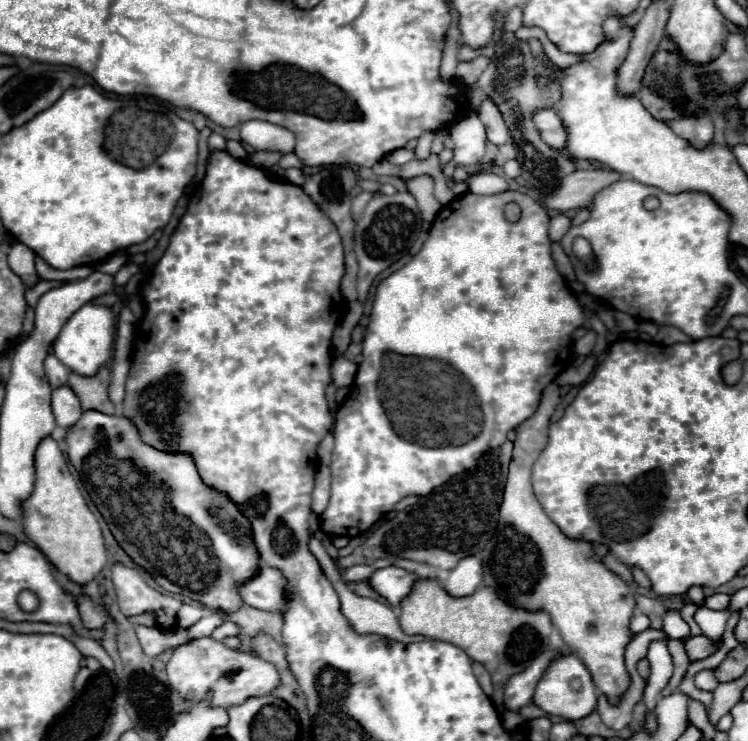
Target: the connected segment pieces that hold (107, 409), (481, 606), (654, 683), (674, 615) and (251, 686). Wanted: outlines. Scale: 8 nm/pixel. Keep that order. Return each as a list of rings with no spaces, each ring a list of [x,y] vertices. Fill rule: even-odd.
[[[102,366],[94,376],[80,376],[76,372],[70,372],[68,384],[74,390],[74,394],[80,398],[84,410],[114,414],[114,404],[108,400],[110,372],[106,366]]]
[[[418,580],[412,594],[400,602],[400,628],[404,634],[420,634],[444,640],[462,648],[474,662],[486,666],[496,688],[506,686],[508,678],[522,672],[530,658],[538,656],[552,634],[552,620],[546,612],[526,612],[508,606],[496,590],[480,588],[472,596],[452,598],[436,580]]]
[[[652,642],[646,658],[652,664],[652,674],[648,678],[648,686],[644,692],[644,704],[648,706],[648,710],[654,710],[660,692],[664,690],[672,676],[672,658],[668,654],[666,642]]]
[[[676,610],[666,612],[664,616],[664,632],[666,632],[666,639],[684,639],[690,636],[690,628],[682,627],[682,616]]]
[[[214,638],[190,640],[174,648],[174,654],[166,670],[170,686],[178,692],[178,696],[186,698],[190,704],[198,704],[200,700],[204,700],[204,696],[212,694],[210,706],[220,708],[242,704],[250,696],[266,696],[280,684],[280,676],[272,664],[248,652],[230,650]]]

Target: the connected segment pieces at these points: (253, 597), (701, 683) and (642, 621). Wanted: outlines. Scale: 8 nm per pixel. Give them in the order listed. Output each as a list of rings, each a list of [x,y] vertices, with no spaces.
[[[260,564],[256,576],[246,580],[246,584],[242,584],[238,588],[238,594],[242,596],[242,600],[246,604],[250,604],[254,608],[282,612],[284,600],[286,600],[284,584],[286,584],[286,580],[278,570],[274,570],[266,564]]]
[[[704,670],[704,672],[698,672],[696,674],[696,688],[712,692],[716,686],[718,686],[718,680],[714,678],[714,672],[712,670]]]
[[[636,614],[636,616],[632,618],[632,622],[630,622],[630,630],[632,630],[634,634],[638,634],[638,632],[644,632],[646,628],[650,628],[648,616],[646,616],[646,614]]]

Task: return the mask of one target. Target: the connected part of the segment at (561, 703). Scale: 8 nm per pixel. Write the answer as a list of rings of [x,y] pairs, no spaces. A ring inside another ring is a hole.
[[[576,654],[556,656],[550,662],[550,668],[546,668],[546,672],[544,672],[544,676],[538,682],[536,692],[534,692],[534,704],[536,706],[546,710],[548,714],[562,716],[570,722],[588,716],[596,708],[596,698],[598,696],[596,696],[596,686],[592,682],[592,676]]]

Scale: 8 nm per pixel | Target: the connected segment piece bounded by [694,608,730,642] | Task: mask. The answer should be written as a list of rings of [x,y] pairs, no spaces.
[[[700,608],[698,612],[694,614],[694,620],[696,624],[700,626],[702,634],[712,638],[714,642],[718,642],[724,634],[724,626],[726,626],[726,620],[728,620],[728,610],[722,610],[722,612],[708,612],[708,616],[700,616]]]

